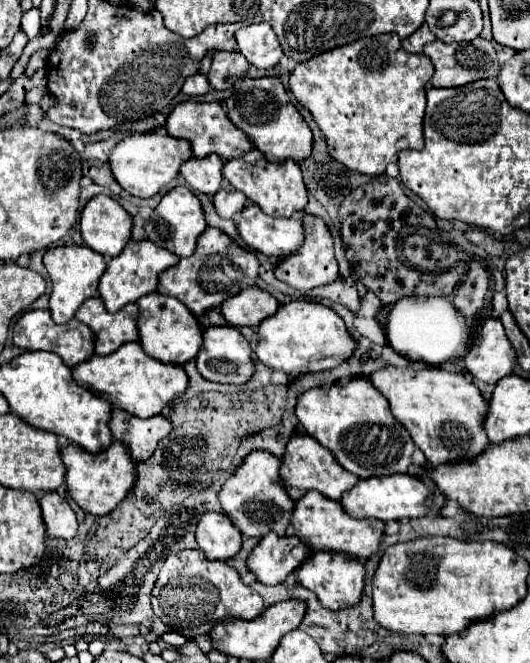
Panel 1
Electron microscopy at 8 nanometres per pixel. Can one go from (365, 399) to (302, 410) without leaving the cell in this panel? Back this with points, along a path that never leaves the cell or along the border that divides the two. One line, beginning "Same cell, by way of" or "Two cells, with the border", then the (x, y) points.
Same cell, by way of (355, 418), (310, 417)

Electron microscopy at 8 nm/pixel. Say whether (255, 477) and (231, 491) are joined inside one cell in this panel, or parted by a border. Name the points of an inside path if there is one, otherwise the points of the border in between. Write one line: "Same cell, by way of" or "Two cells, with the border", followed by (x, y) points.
Same cell, by way of (242, 481)

